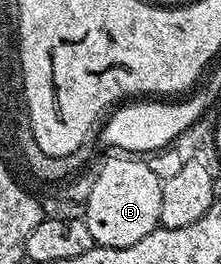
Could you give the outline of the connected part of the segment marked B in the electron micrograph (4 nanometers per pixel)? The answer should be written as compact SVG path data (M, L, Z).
M142 157L110 159L98 171L90 192L84 195L86 224L95 244L100 247L136 245L140 237L148 237L159 226L162 180L148 169Z

